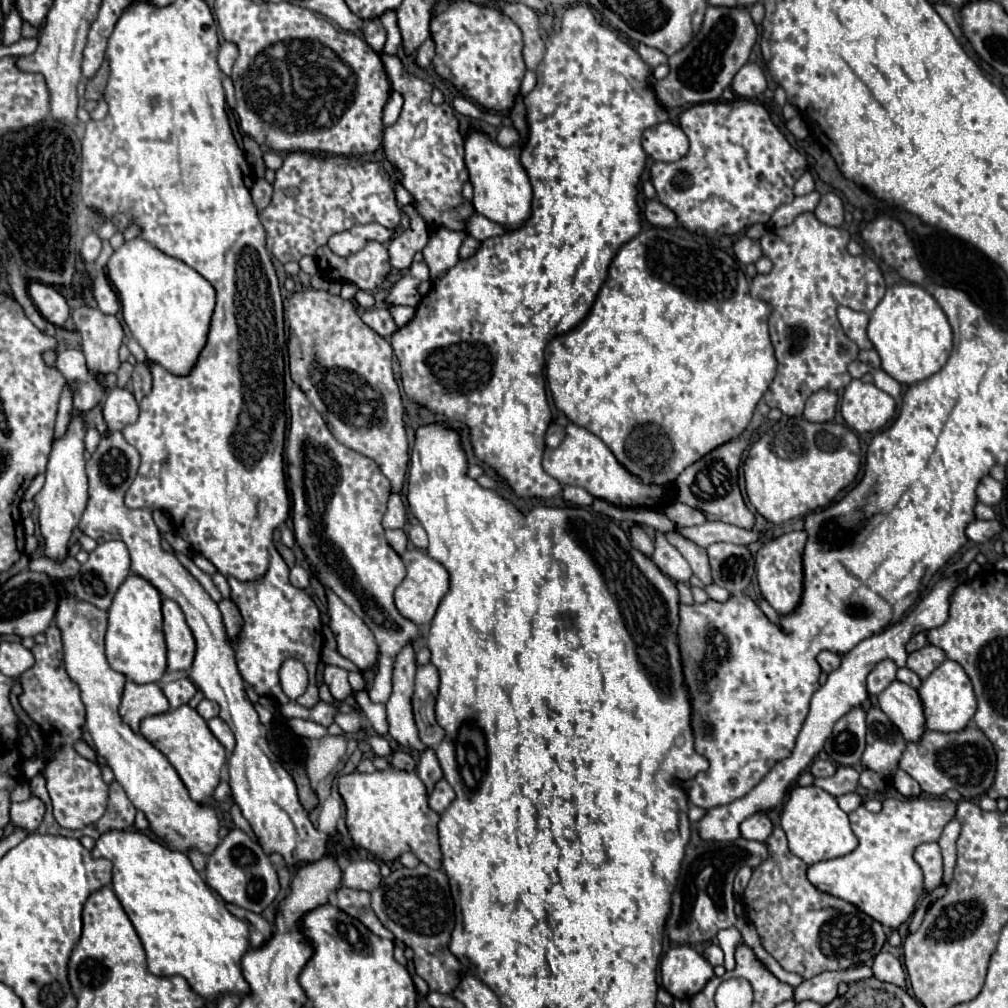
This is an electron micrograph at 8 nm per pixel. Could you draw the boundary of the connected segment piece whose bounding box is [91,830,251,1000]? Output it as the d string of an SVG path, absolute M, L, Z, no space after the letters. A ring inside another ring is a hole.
M111 830L111 832L105 832L105 834L97 840L97 844L95 844L95 848L93 848L91 854L93 854L95 858L107 858L107 860L113 862L113 892L117 894L117 898L119 898L123 910L127 912L129 920L133 922L133 926L135 926L135 930L137 930L137 934L139 934L139 938L141 938L141 942L143 942L143 948L145 948L145 952L147 952L147 964L149 964L149 972L151 972L151 974L155 974L155 976L175 976L175 974L179 974L179 976L183 976L183 978L187 980L187 984L189 984L199 996L203 996L205 1000L217 1000L217 998L223 996L223 994L235 994L235 996L241 996L241 998L247 996L247 994L251 994L249 984L247 984L247 980L245 980L243 974L241 974L241 958L243 958L243 954L249 950L249 928L247 928L247 924L245 924L243 920L235 918L235 916L225 908L225 902L221 902L221 900L217 900L217 898L213 896L213 892L209 890L209 886L205 884L205 880L199 876L199 872L191 866L191 862L189 862L189 858L187 858L185 854L181 854L181 852L171 852L171 850L167 850L165 846L161 846L159 842L151 840L149 836L145 836L145 834L137 832L137 830Z

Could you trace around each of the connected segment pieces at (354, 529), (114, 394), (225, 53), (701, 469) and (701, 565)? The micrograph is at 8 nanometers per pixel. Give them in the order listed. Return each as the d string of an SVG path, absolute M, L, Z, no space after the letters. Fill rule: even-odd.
M299 388L291 390L289 408L291 424L285 454L293 496L295 540L301 544L307 562L315 566L319 580L351 606L375 634L379 658L369 698L373 702L387 702L397 654L421 636L421 628L403 618L393 604L393 592L407 570L399 554L387 544L381 526L391 496L391 482L371 458L353 452L333 438L321 414L317 414Z
M111 388L103 402L103 418L111 430L123 430L127 424L133 424L139 416L139 406L133 394L125 388Z
M223 42L219 46L219 68L225 76L231 76L231 68L233 68L233 62L237 58L237 48L235 44L231 42Z
M749 428L737 438L717 446L717 450L711 450L709 454L705 454L705 458L695 462L693 466L685 468L675 482L677 500L691 508L701 510L707 516L707 520L719 520L719 522L727 522L727 524L735 524L735 526L751 530L755 518L753 518L753 512L745 506L739 484L737 484L741 456L743 456L743 450L749 446L751 436L753 436L753 430Z
M671 532L671 534L667 536L667 540L685 556L685 560L687 560L687 562L691 564L691 568L693 568L693 574L695 574L705 586L713 584L713 578L711 578L711 574L709 574L709 558L707 558L705 548L697 546L695 542L689 542L687 538L681 538L677 532Z

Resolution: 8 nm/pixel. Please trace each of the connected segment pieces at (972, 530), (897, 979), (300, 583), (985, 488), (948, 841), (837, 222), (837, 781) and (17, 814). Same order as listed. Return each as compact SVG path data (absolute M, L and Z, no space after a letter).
M973 520L967 528L965 528L965 534L971 542L987 542L993 538L993 534L997 536L1001 530L1001 526L997 524L997 520L991 520L991 522L983 522L983 520Z
M887 952L877 954L871 968L877 980L905 988L905 968L899 962L899 958L895 958L893 954L887 954Z
M293 566L291 568L291 584L297 588L307 588L309 586L309 572L303 566Z
M985 476L977 486L977 498L979 498L979 502L983 502L987 506L995 506L1004 498L1004 487L995 478Z
M953 818L941 838L939 838L939 846L941 846L941 852L943 852L943 862L945 862L945 874L943 874L943 882L941 884L949 884L951 878L953 878L953 868L955 868L955 856L957 856L957 838L959 838L959 832L961 832L961 824L957 822L957 818Z
M833 192L823 194L819 206L815 208L815 216L827 226L841 226L843 224L843 200Z
M839 766L837 774L833 774L833 778L815 778L813 784L817 788L829 792L831 796L849 794L849 792L855 792L855 788L859 786L859 772L851 766Z
M29 798L19 804L11 804L11 822L15 828L23 828L25 832L35 832L43 820L45 804L39 798Z

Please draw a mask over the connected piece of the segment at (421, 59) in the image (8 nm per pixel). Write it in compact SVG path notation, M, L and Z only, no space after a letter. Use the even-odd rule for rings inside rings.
M429 38L425 44L419 46L419 50L417 50L417 54L415 54L415 64L421 66L421 68L429 68L433 56L435 56L435 44L433 44L431 38Z

